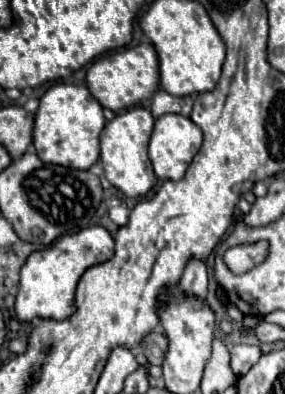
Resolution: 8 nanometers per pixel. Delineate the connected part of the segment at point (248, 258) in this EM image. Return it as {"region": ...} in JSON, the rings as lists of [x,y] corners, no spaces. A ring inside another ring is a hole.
{"region":[[[254,243],[228,249],[224,261],[234,274],[239,275],[262,263],[266,257],[268,257],[268,243]]]}

